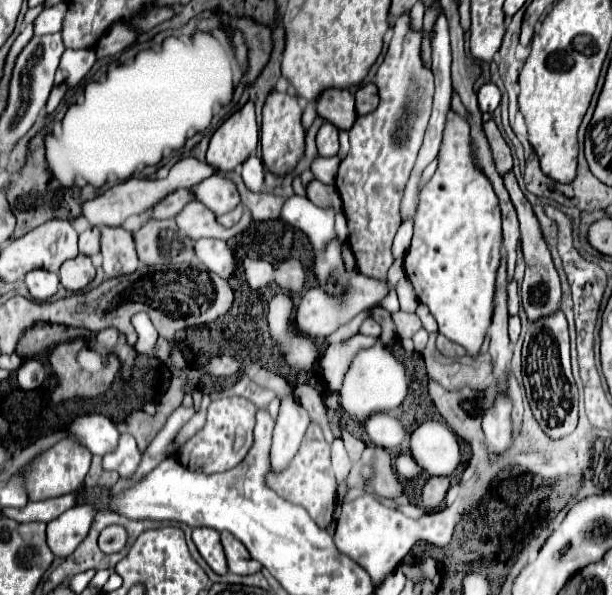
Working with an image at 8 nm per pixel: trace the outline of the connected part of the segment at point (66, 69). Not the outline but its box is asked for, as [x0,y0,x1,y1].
[54,48,96,90]

